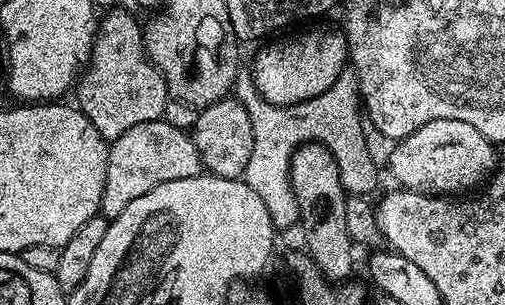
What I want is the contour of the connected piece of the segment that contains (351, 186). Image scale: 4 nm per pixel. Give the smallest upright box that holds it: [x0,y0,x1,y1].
[261,66,379,194]

